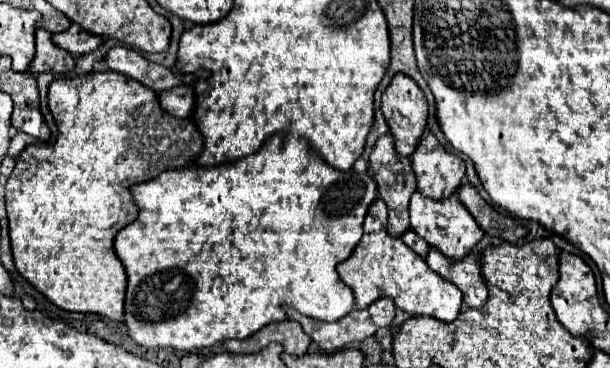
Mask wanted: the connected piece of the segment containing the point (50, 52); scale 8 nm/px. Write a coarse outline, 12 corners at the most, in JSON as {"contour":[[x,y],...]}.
{"contour":[[36,30],[32,74],[68,74],[72,54],[54,46],[52,34]]}

